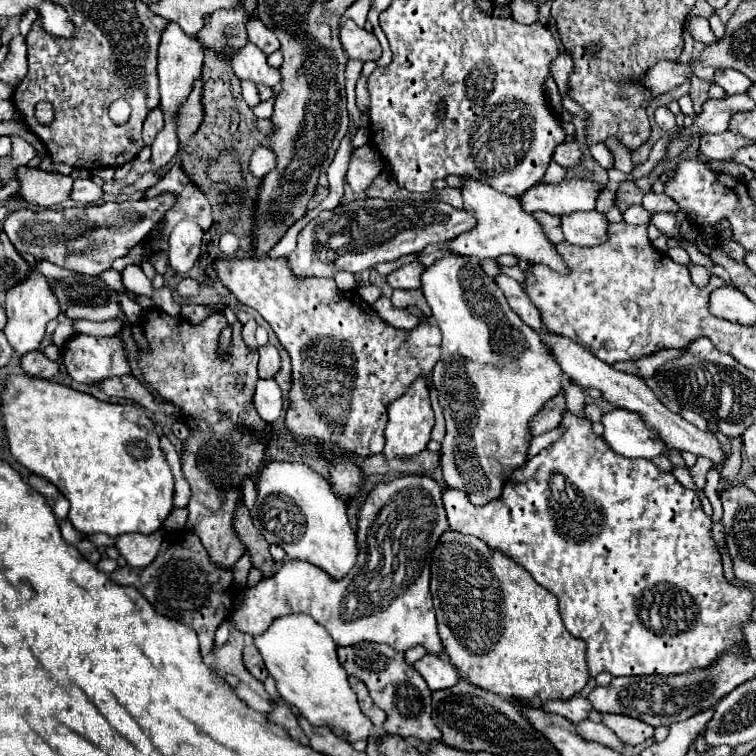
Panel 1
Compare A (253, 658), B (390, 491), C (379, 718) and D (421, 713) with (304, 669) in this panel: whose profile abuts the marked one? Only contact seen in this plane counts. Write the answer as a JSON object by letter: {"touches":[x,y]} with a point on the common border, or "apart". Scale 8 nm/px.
{"A":{"touches":[261,656]},"B":{"touches":[300,613]},"C":{"touches":[358,703]},"D":{"touches":[339,663]}}

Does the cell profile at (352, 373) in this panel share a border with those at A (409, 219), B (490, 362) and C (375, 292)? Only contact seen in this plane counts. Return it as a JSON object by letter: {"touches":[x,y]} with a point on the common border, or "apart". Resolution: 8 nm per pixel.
{"A":{"touches":[304,275]},"B":{"touches":[440,345]},"C":{"touches":[362,297]}}

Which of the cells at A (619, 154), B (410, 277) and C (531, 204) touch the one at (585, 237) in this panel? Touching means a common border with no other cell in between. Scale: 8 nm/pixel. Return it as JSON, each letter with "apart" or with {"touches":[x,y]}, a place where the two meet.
{"A":"apart","B":"apart","C":{"touches":[578,211]}}

